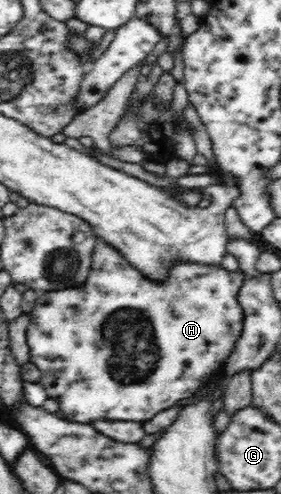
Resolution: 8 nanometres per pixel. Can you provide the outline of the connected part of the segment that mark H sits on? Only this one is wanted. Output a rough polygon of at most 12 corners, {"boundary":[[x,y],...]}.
{"boundary":[[96,237],[25,331],[67,420],[149,421],[225,367],[241,270],[153,283]]}

